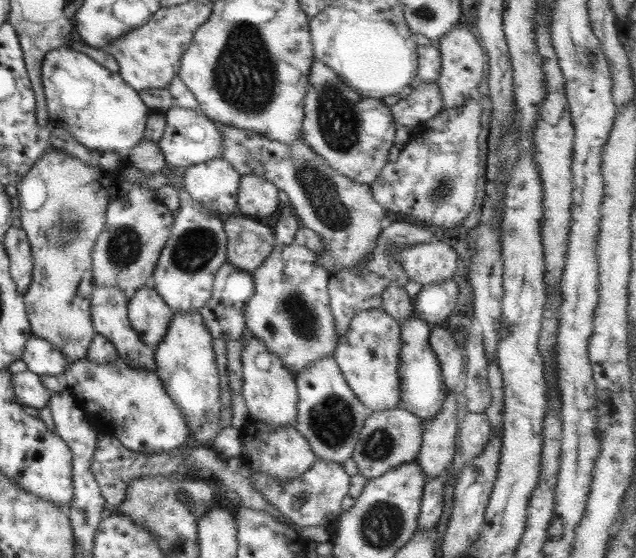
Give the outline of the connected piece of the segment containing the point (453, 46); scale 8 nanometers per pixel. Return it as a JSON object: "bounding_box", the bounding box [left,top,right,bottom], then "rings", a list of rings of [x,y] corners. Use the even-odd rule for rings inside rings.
{"bounding_box":[436,20,487,109],"rings":[[[463,20],[458,22],[453,30],[450,30],[438,44],[441,53],[440,77],[436,80],[441,93],[443,109],[455,109],[461,106],[467,99],[477,93],[483,70],[486,68],[487,57],[481,49],[478,37],[475,34],[472,24]]]}

